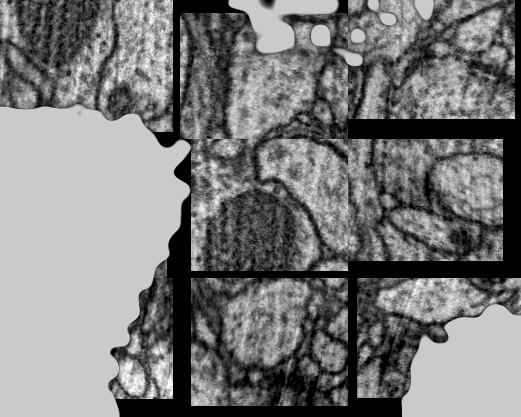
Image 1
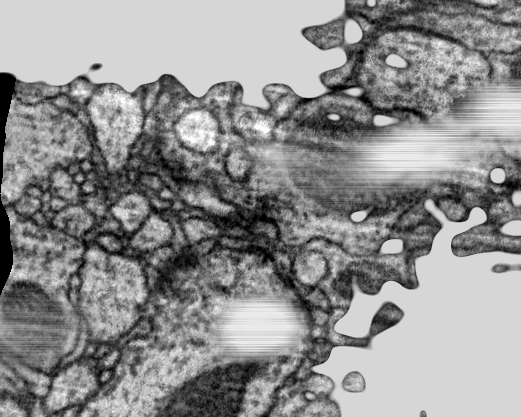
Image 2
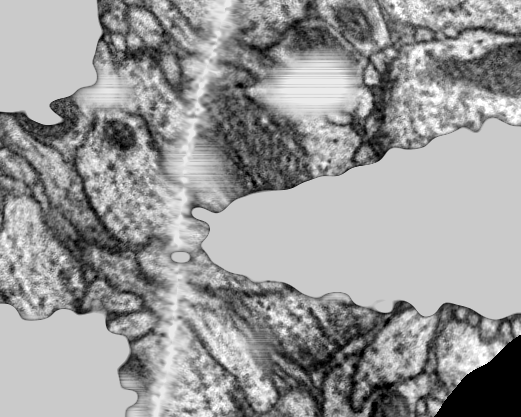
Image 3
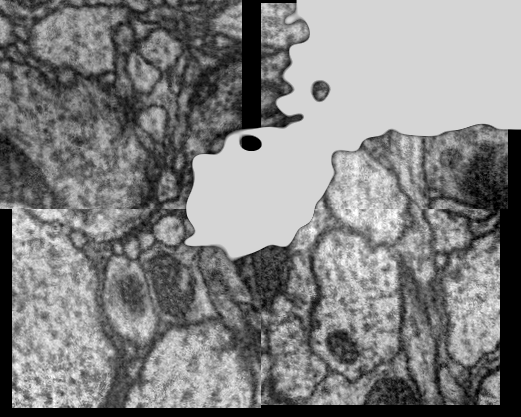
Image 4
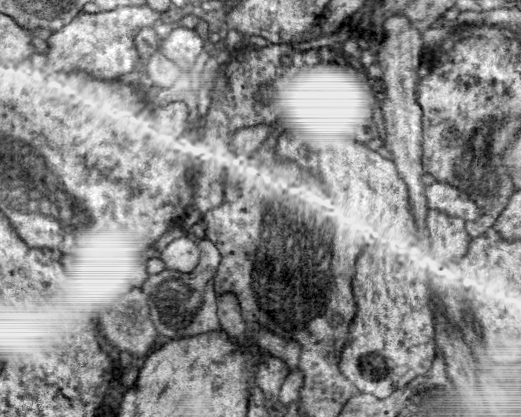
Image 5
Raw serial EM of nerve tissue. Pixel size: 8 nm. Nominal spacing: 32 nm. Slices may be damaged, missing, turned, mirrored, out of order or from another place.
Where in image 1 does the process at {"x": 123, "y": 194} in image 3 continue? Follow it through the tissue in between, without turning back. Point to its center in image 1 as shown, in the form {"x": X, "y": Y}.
{"x": 149, "y": 30}

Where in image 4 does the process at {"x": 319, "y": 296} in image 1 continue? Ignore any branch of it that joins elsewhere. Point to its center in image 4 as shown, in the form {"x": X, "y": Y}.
{"x": 125, "y": 43}

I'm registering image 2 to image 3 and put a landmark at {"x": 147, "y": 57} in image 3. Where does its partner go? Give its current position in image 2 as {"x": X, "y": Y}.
{"x": 497, "y": 191}

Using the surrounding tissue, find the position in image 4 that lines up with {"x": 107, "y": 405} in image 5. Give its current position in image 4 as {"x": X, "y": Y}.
{"x": 112, "y": 393}

